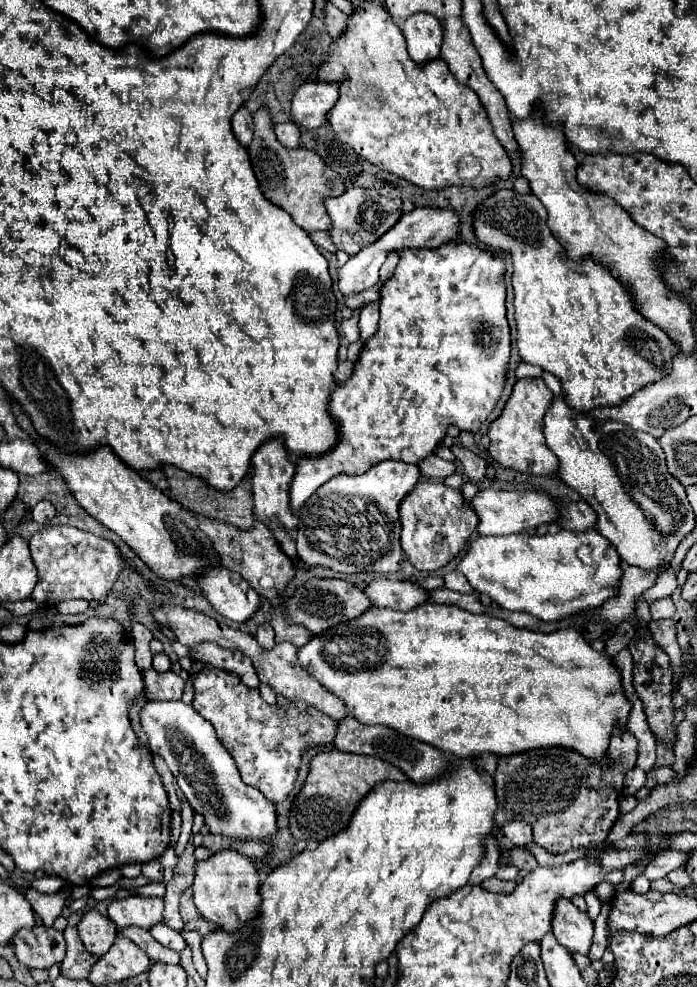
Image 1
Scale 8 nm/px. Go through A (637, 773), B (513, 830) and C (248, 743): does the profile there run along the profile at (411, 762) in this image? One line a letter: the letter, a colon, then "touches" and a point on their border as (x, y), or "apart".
A: apart
B: apart
C: touches (335, 734)

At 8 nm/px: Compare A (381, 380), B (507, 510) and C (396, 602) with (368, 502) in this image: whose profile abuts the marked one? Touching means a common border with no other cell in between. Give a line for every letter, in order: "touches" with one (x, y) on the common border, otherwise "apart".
A: touches (356, 474)
B: apart
C: touches (385, 575)

